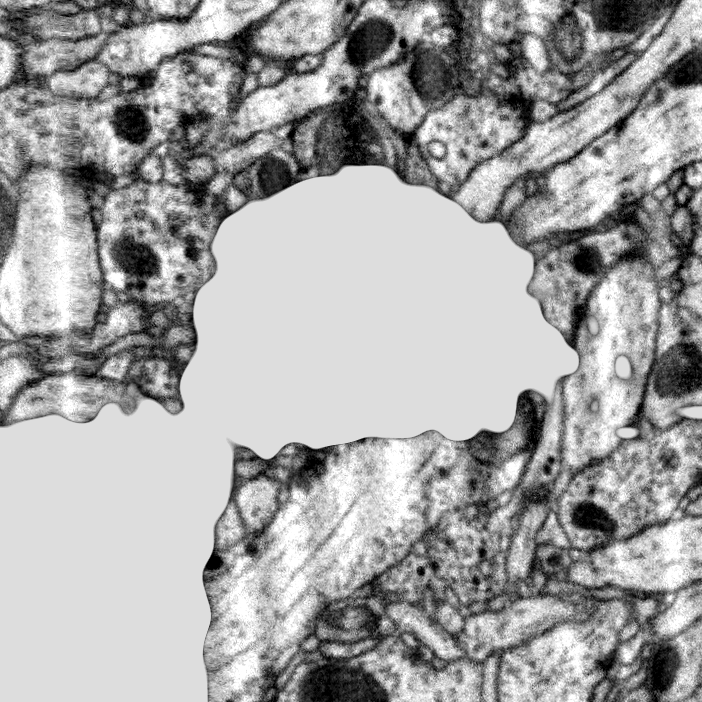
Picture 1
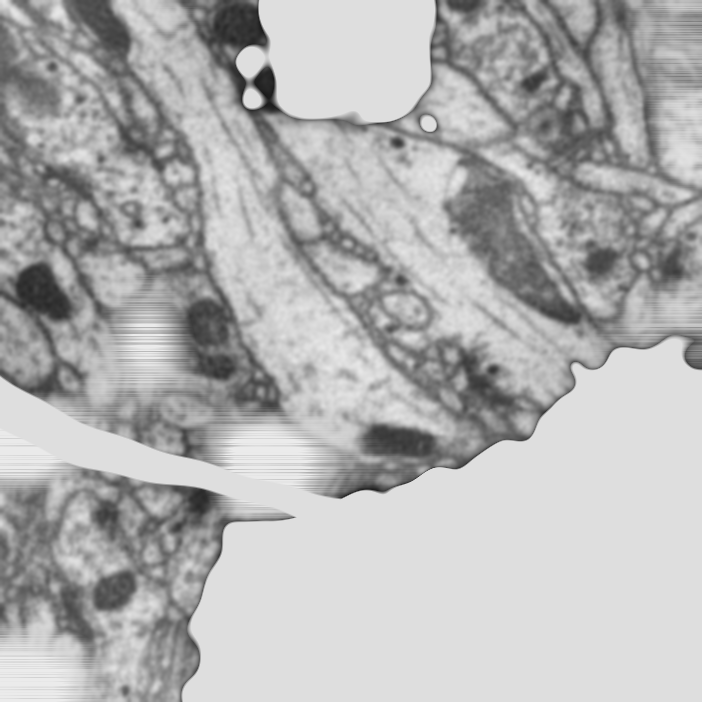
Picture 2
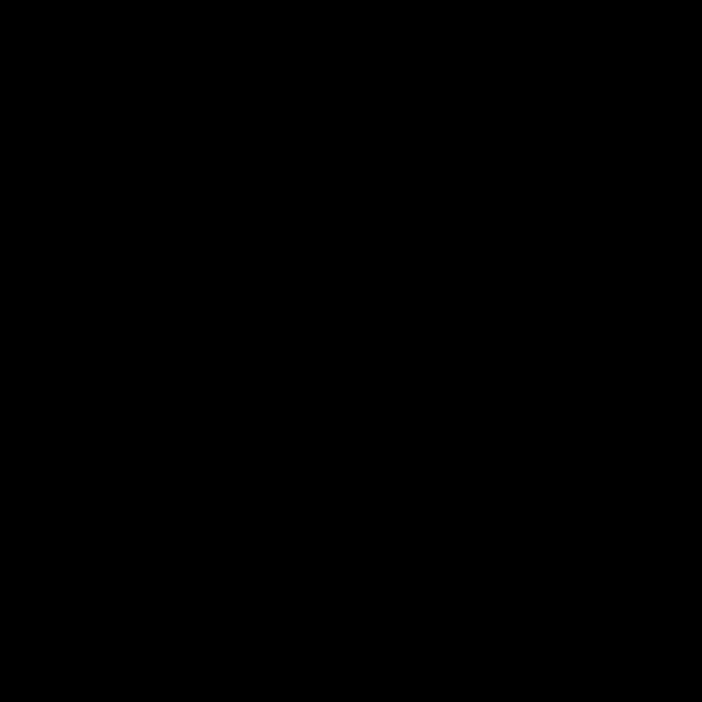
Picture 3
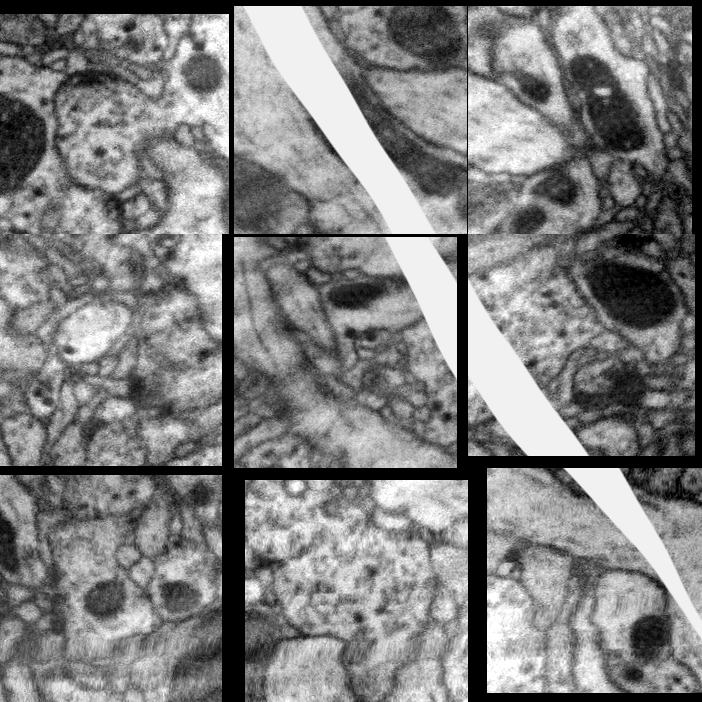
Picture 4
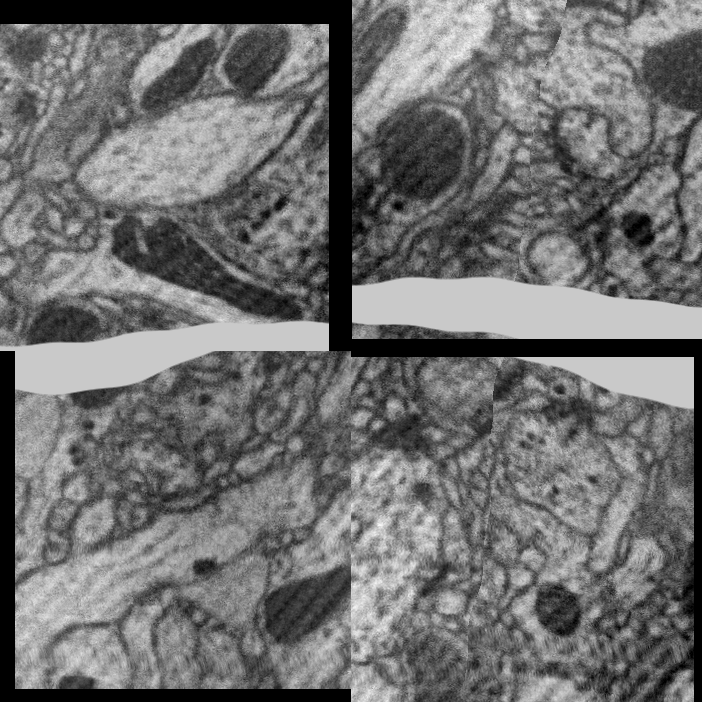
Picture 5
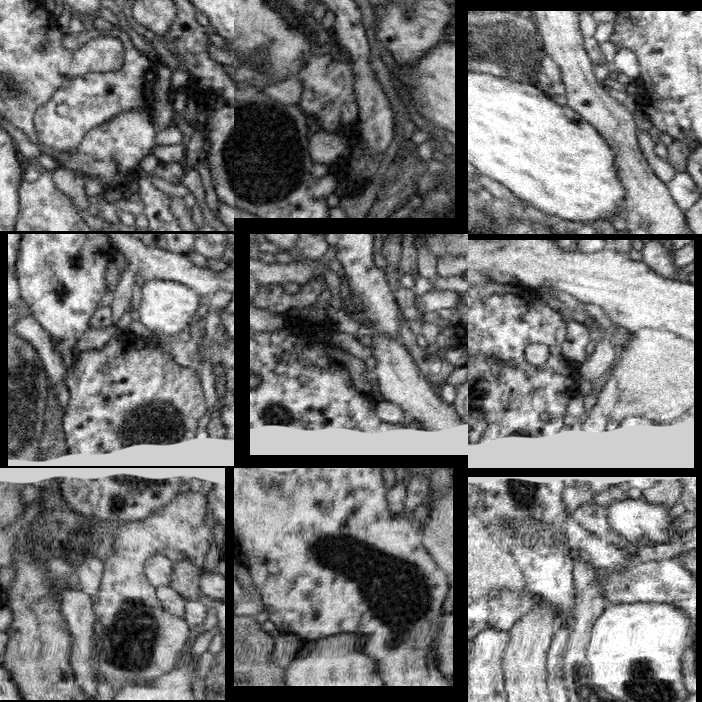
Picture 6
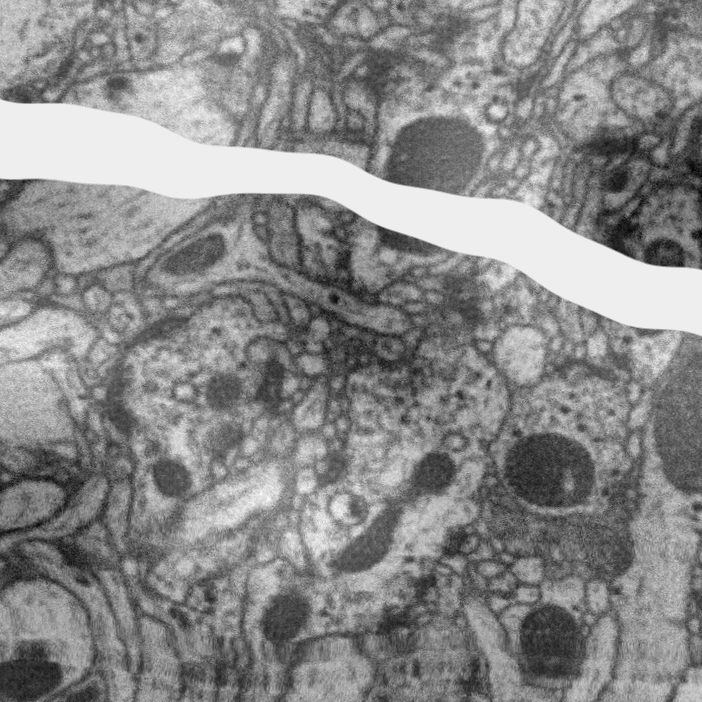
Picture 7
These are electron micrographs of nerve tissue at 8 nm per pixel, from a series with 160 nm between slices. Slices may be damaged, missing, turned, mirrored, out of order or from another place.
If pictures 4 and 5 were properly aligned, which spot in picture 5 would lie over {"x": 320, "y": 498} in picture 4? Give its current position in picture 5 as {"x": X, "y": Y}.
{"x": 361, "y": 518}

